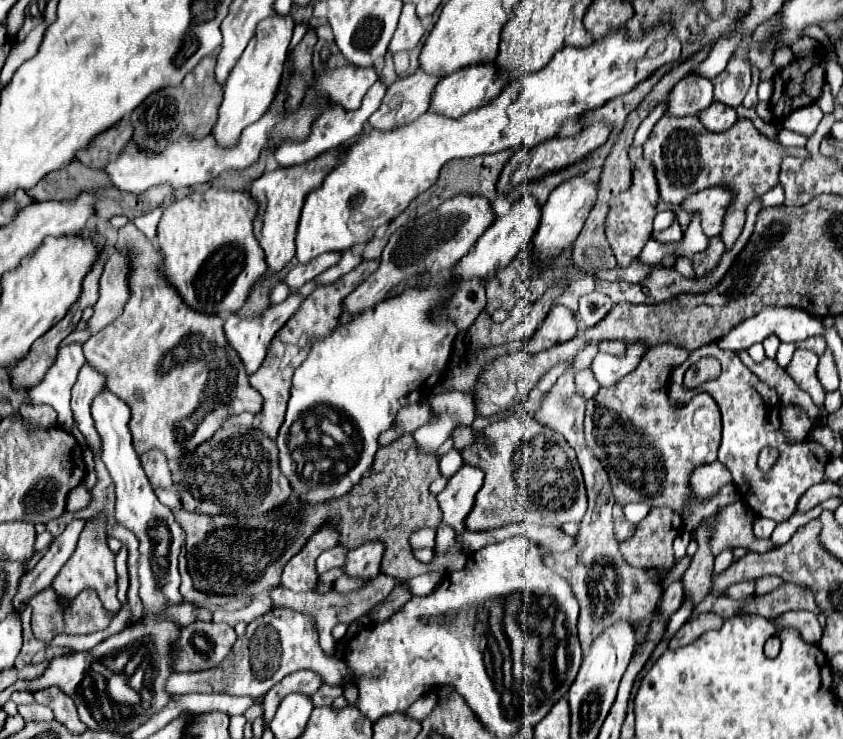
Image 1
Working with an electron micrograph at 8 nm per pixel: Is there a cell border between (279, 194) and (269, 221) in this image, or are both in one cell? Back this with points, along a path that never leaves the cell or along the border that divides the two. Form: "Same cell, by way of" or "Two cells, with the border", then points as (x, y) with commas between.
Same cell, by way of (271, 209)

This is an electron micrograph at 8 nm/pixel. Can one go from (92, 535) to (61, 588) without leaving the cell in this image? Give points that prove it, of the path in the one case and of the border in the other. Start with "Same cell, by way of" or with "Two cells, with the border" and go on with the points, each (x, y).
Same cell, by way of (76, 560), (74, 584)

